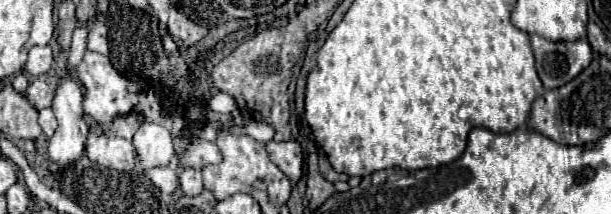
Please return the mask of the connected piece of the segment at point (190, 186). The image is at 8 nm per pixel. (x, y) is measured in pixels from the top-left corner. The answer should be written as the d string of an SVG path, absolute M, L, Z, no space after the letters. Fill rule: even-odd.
M183 169L179 173L179 185L181 185L181 191L189 197L195 197L203 191L203 177L201 177L201 171L197 169Z

